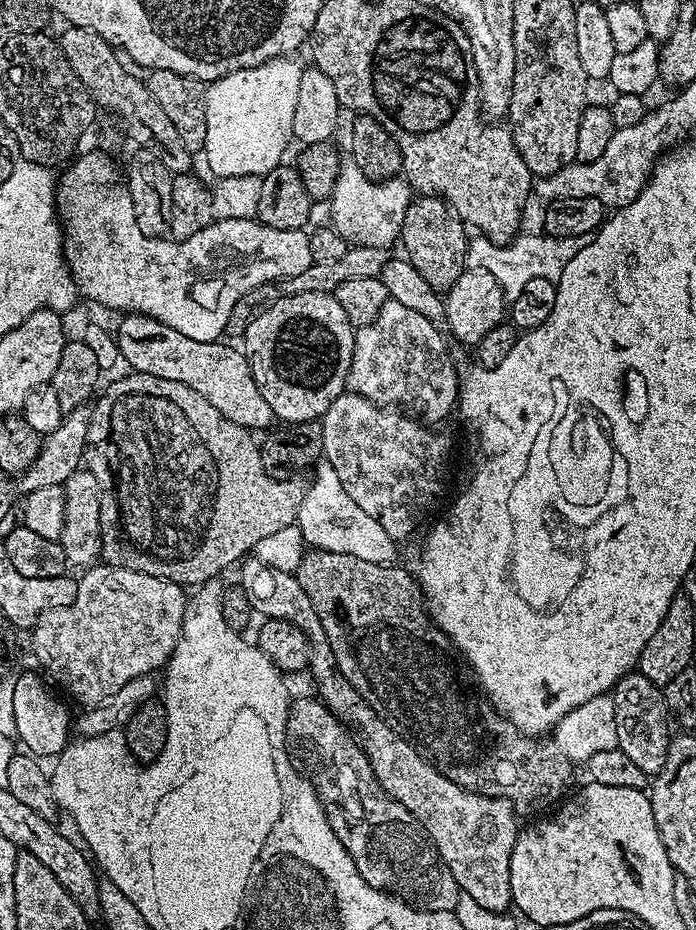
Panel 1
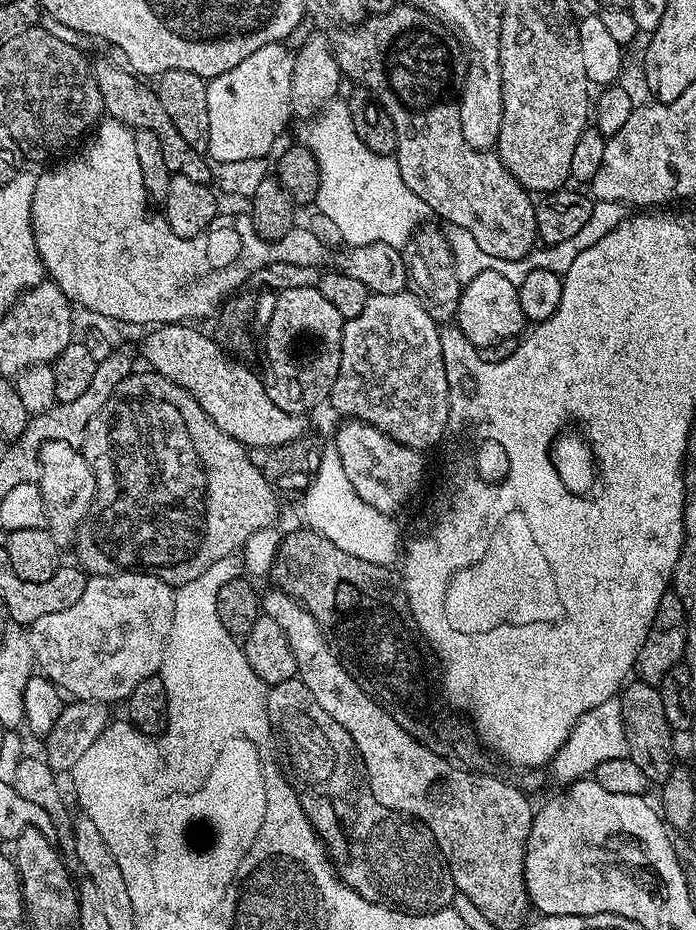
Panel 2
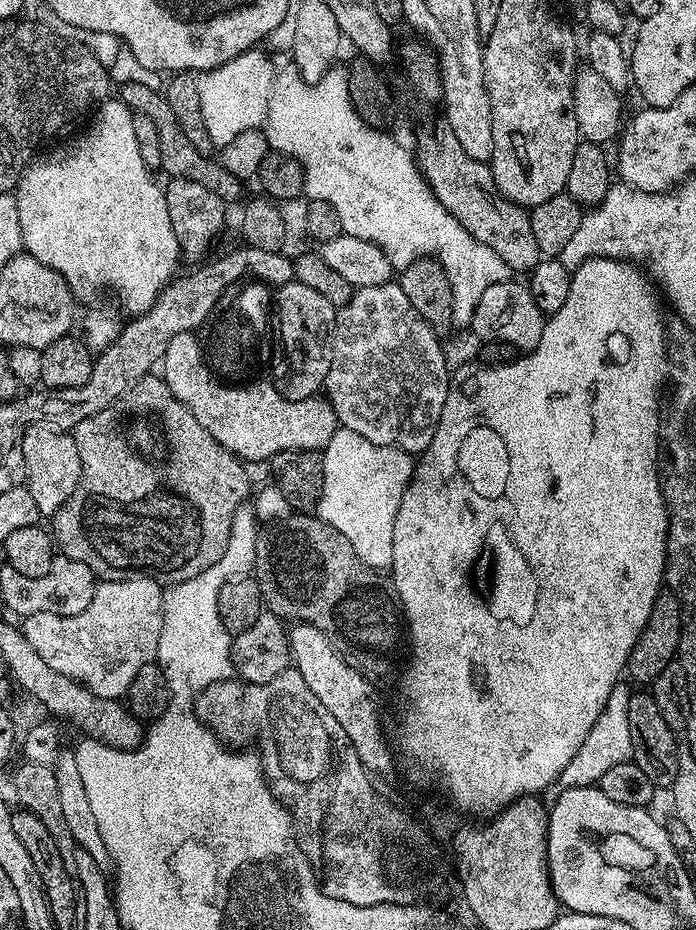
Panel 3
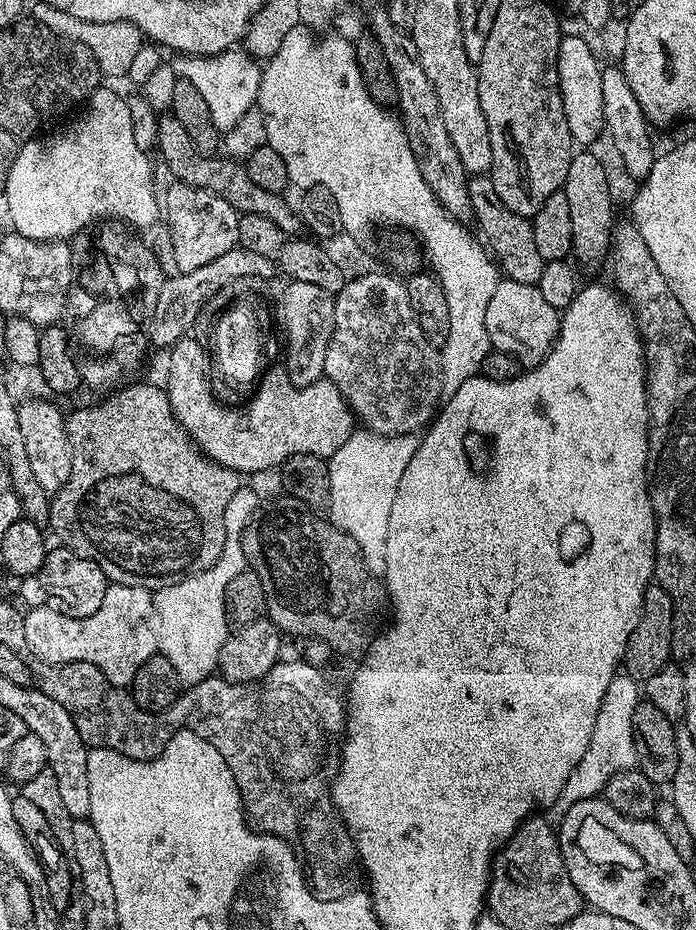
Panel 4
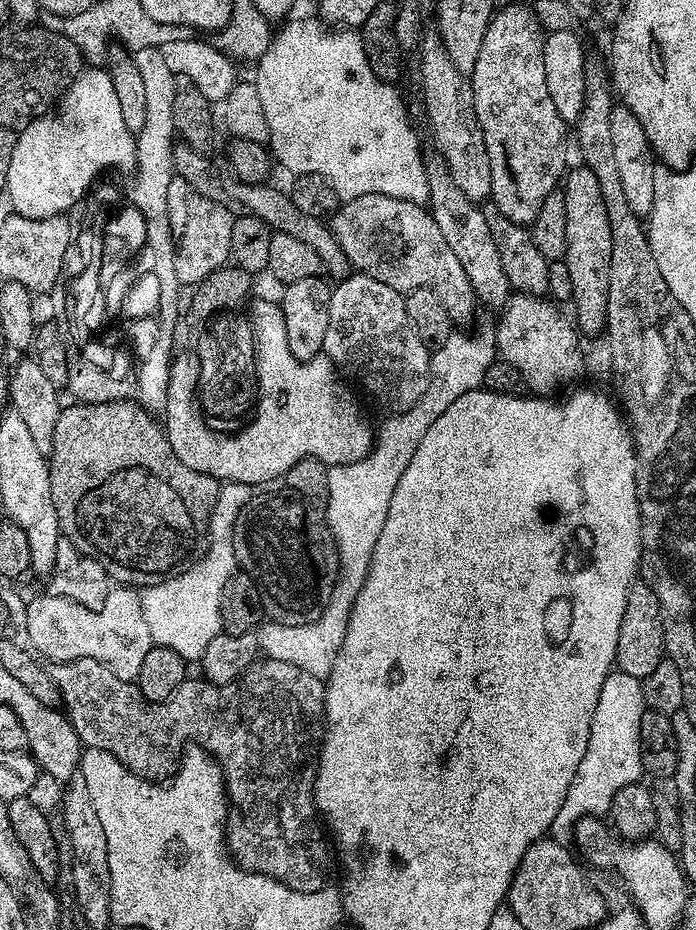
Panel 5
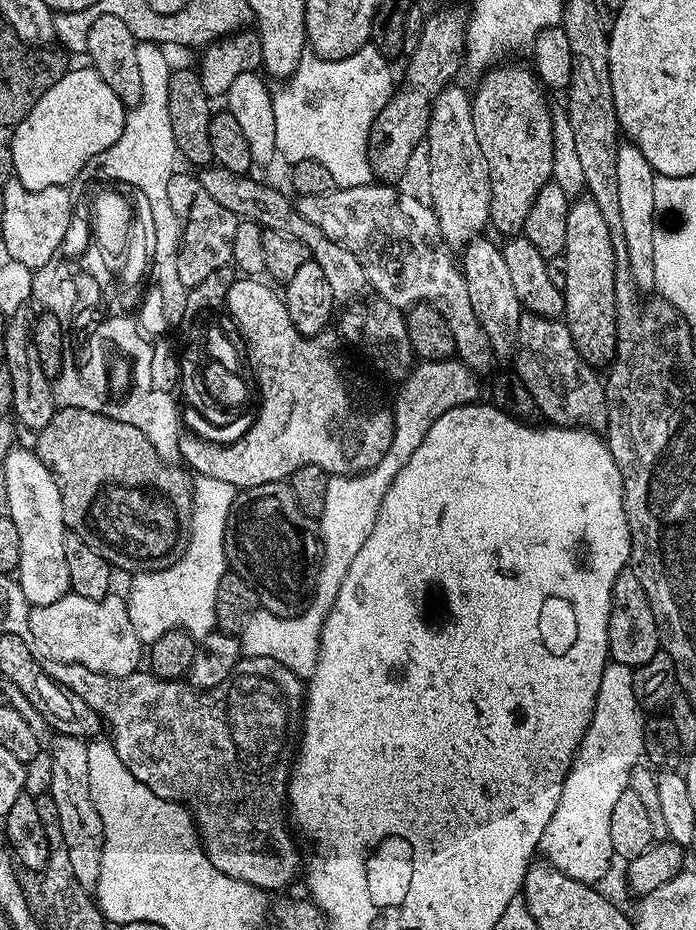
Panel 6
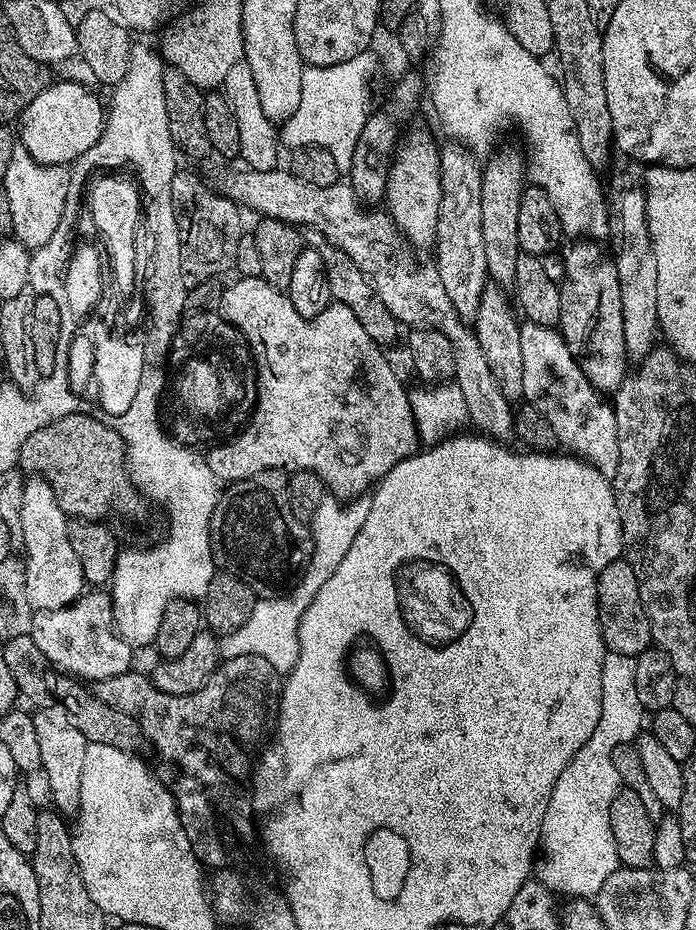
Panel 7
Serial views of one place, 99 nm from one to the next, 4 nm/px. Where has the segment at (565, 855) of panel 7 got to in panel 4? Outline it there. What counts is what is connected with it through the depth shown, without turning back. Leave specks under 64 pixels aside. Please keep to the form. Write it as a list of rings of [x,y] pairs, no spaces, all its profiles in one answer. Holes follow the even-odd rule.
[[[617,674],[610,682],[610,686],[606,686],[606,694],[602,694],[602,706],[598,706],[598,718],[594,718],[594,734],[590,734],[590,746],[586,746],[586,754],[582,754],[582,762],[574,766],[574,774],[566,778],[566,786],[562,786],[562,794],[558,794],[556,803],[551,805],[550,812],[553,812],[553,817],[564,816],[566,810],[574,806],[574,802],[599,797],[604,791],[606,782],[610,782],[614,774],[636,767],[632,727],[634,710],[641,702],[641,685],[627,674]]]

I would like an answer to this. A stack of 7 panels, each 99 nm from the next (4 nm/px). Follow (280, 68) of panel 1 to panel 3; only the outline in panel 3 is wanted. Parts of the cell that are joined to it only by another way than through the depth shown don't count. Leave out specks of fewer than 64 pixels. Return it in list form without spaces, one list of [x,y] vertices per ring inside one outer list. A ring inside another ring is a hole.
[[[260,51],[243,52],[238,54],[238,58],[196,76],[198,98],[202,102],[202,118],[213,145],[226,146],[234,142],[238,134],[246,134],[246,130],[254,130],[263,125],[268,113],[272,84],[276,81],[278,72],[277,69],[272,69],[272,64],[268,61],[269,53]]]

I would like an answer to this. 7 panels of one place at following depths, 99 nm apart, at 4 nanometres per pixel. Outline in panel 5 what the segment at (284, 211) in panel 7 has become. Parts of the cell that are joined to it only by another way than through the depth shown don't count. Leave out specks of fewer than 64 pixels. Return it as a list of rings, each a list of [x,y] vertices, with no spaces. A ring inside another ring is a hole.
[[[366,194],[341,203],[331,217],[330,227],[342,246],[349,265],[357,273],[376,278],[401,294],[419,288],[434,290],[434,294],[442,298],[442,306],[446,306],[453,322],[470,319],[475,308],[478,308],[476,295],[466,278],[466,270],[462,270],[462,262],[458,262],[454,250],[450,250],[446,238],[442,238],[442,230],[438,230],[438,222],[434,222],[431,211],[427,207],[415,204],[412,200],[390,198],[386,194]]]

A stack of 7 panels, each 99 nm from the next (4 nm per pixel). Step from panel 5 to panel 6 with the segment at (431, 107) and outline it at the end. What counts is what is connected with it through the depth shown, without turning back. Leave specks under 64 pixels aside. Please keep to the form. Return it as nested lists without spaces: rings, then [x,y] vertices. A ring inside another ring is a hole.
[[[447,86],[442,89],[441,93],[434,98],[432,102],[431,112],[429,114],[428,133],[426,137],[426,147],[428,146],[428,188],[432,191],[432,197],[430,197],[430,203],[434,211],[436,211],[436,217],[438,218],[438,226],[442,230],[442,238],[448,244],[448,247],[453,250],[463,249],[464,245],[469,240],[473,239],[486,225],[489,223],[488,215],[490,214],[490,170],[486,166],[486,158],[482,158],[482,146],[478,146],[478,134],[474,134],[474,118],[472,117],[472,97],[466,91],[463,92],[460,88],[454,88],[455,86]]]

